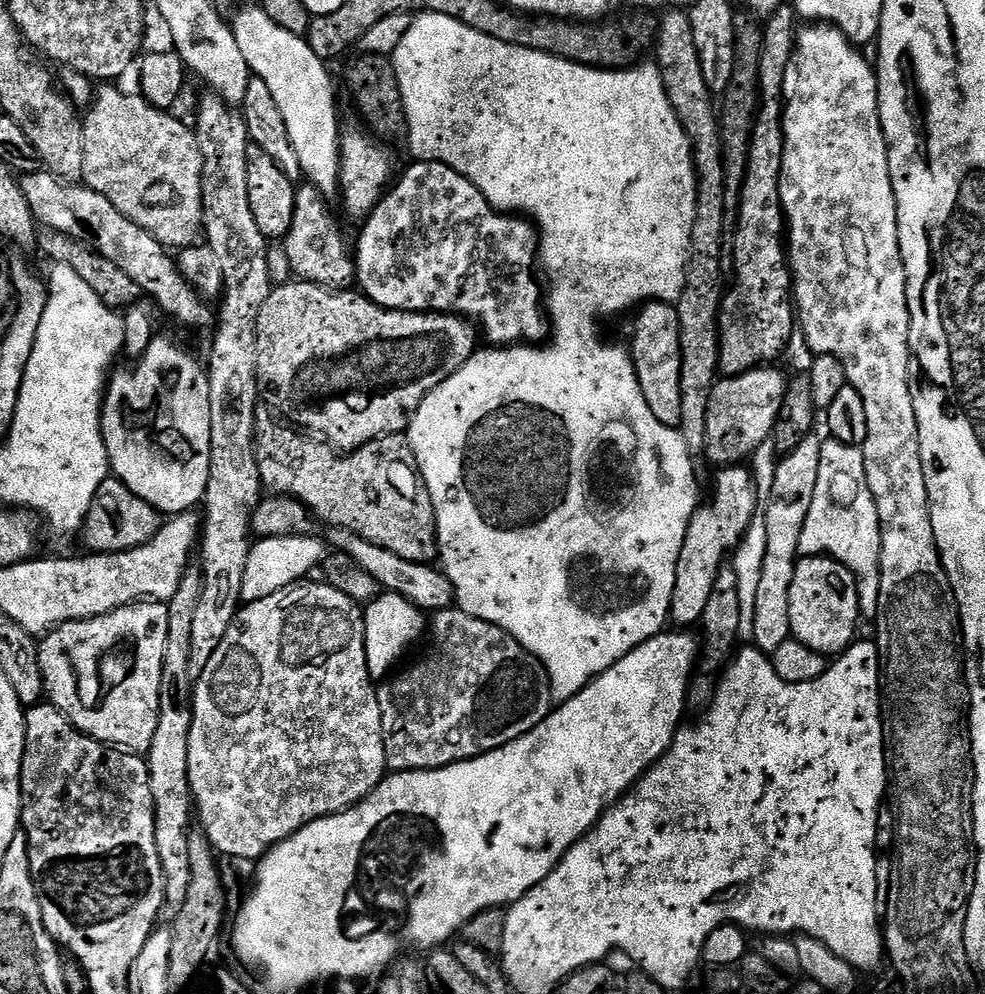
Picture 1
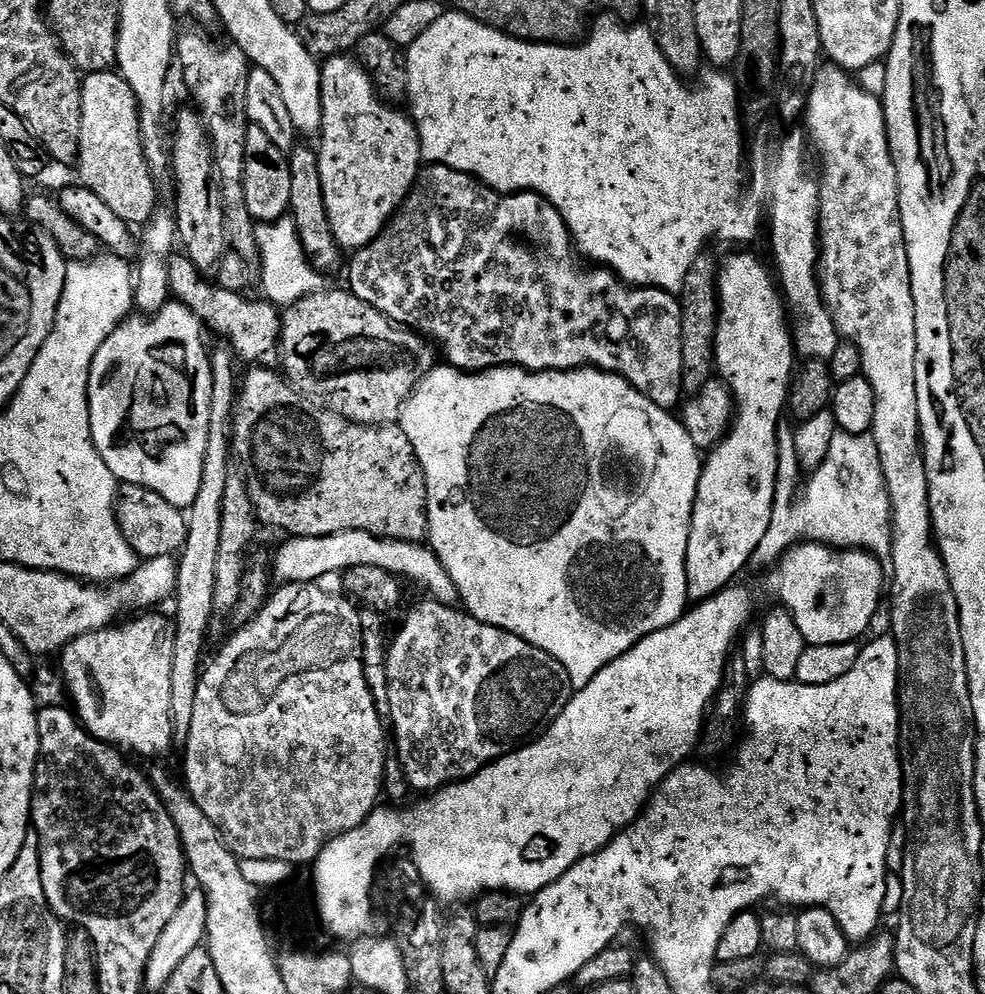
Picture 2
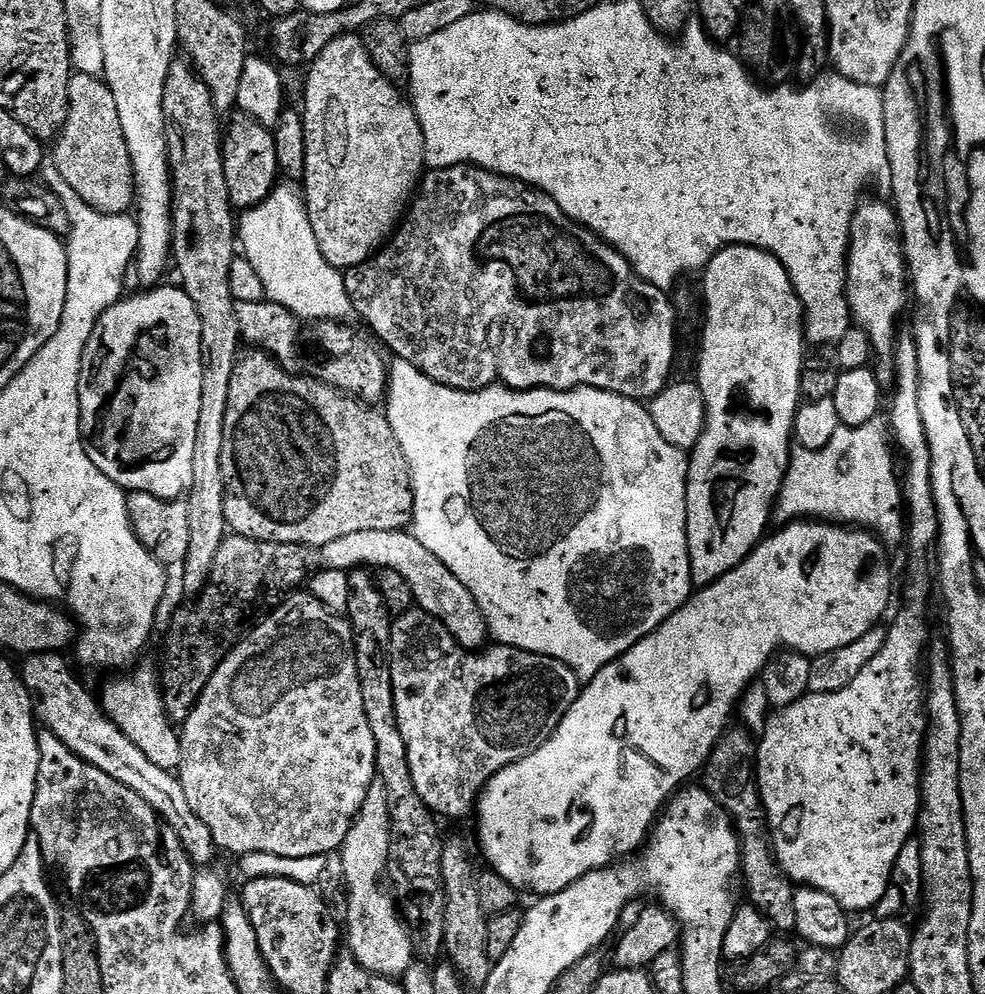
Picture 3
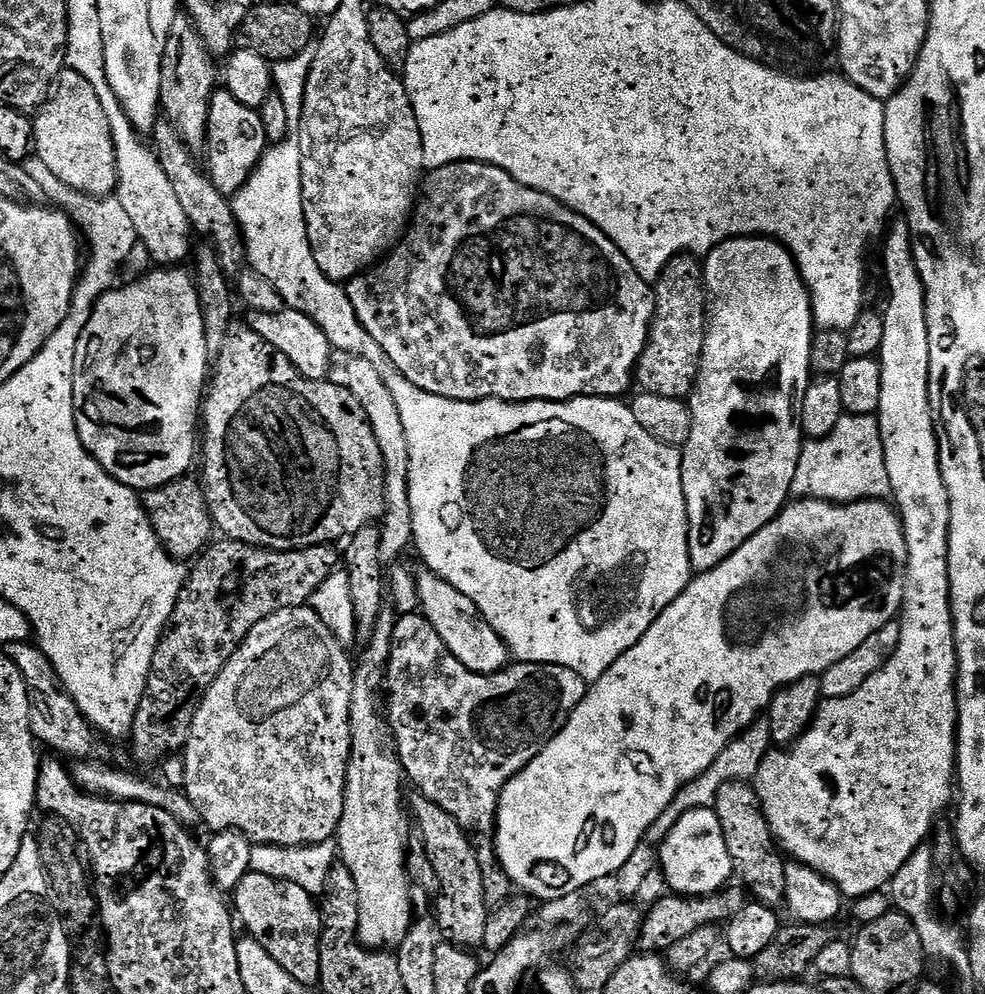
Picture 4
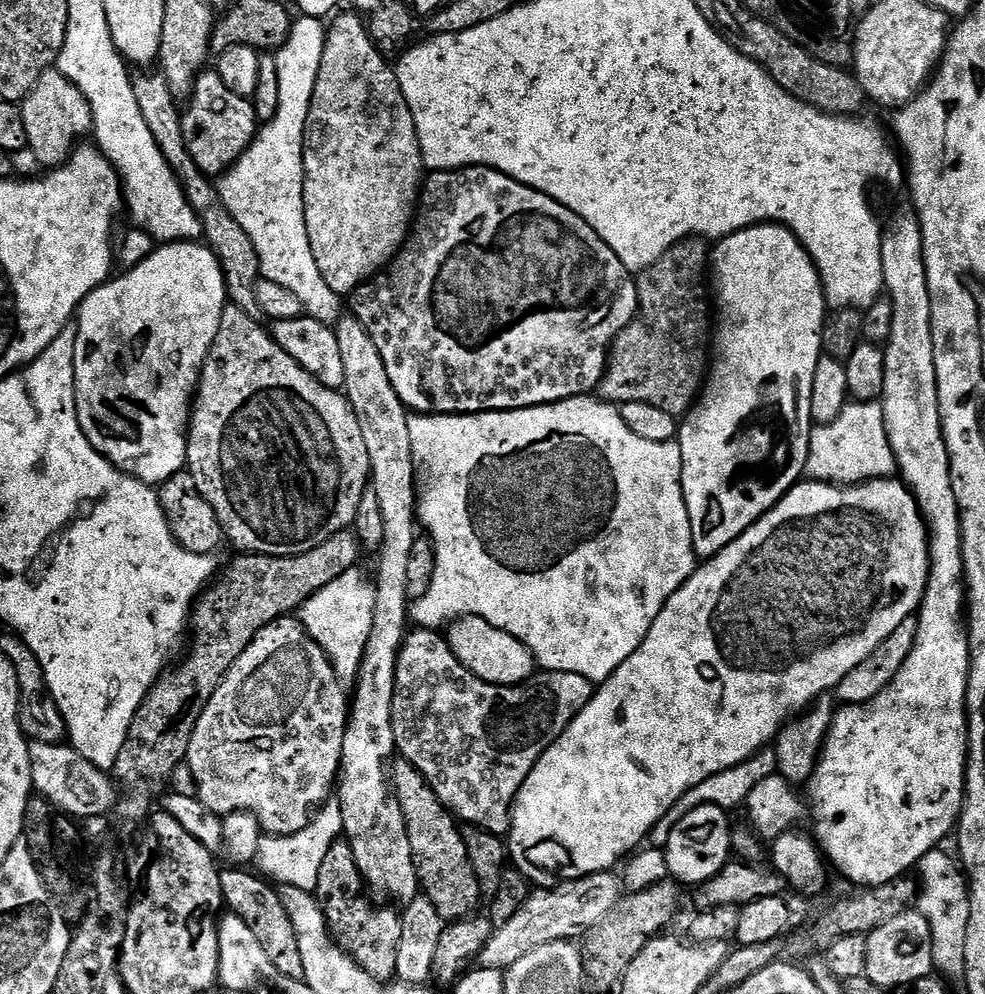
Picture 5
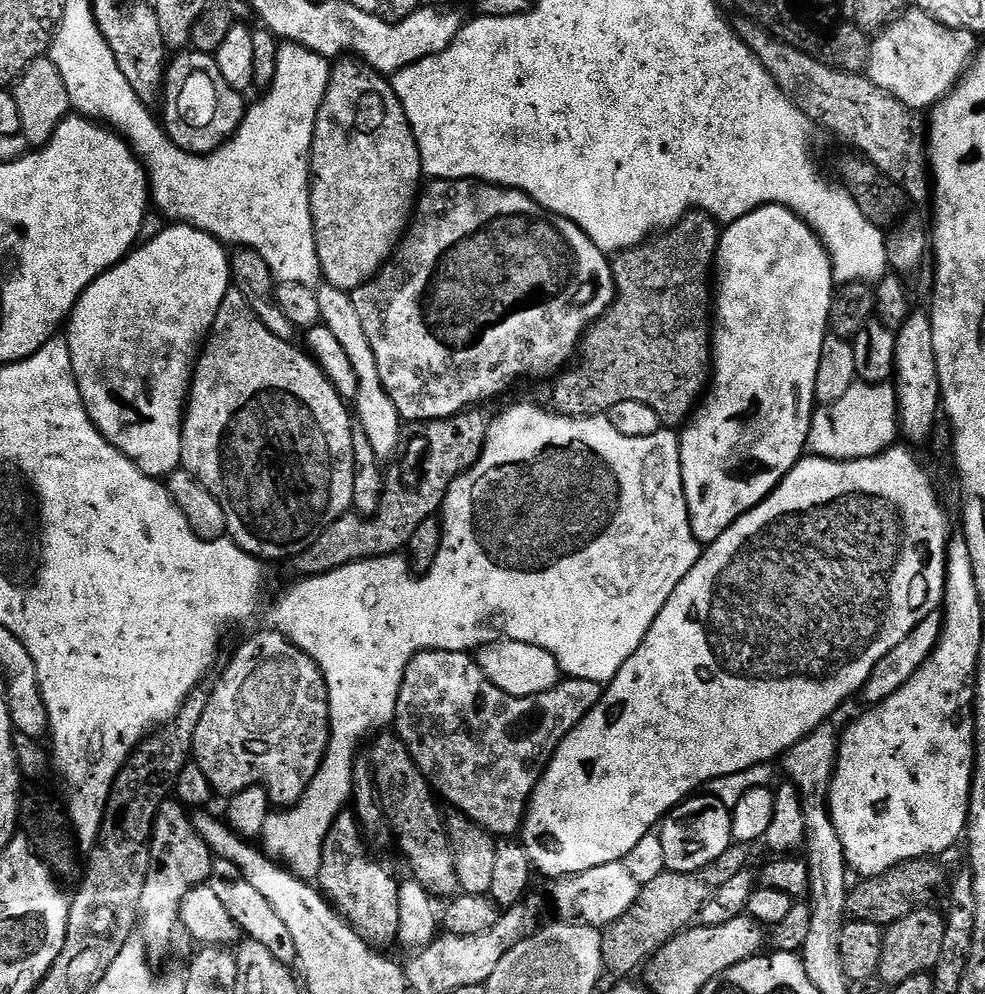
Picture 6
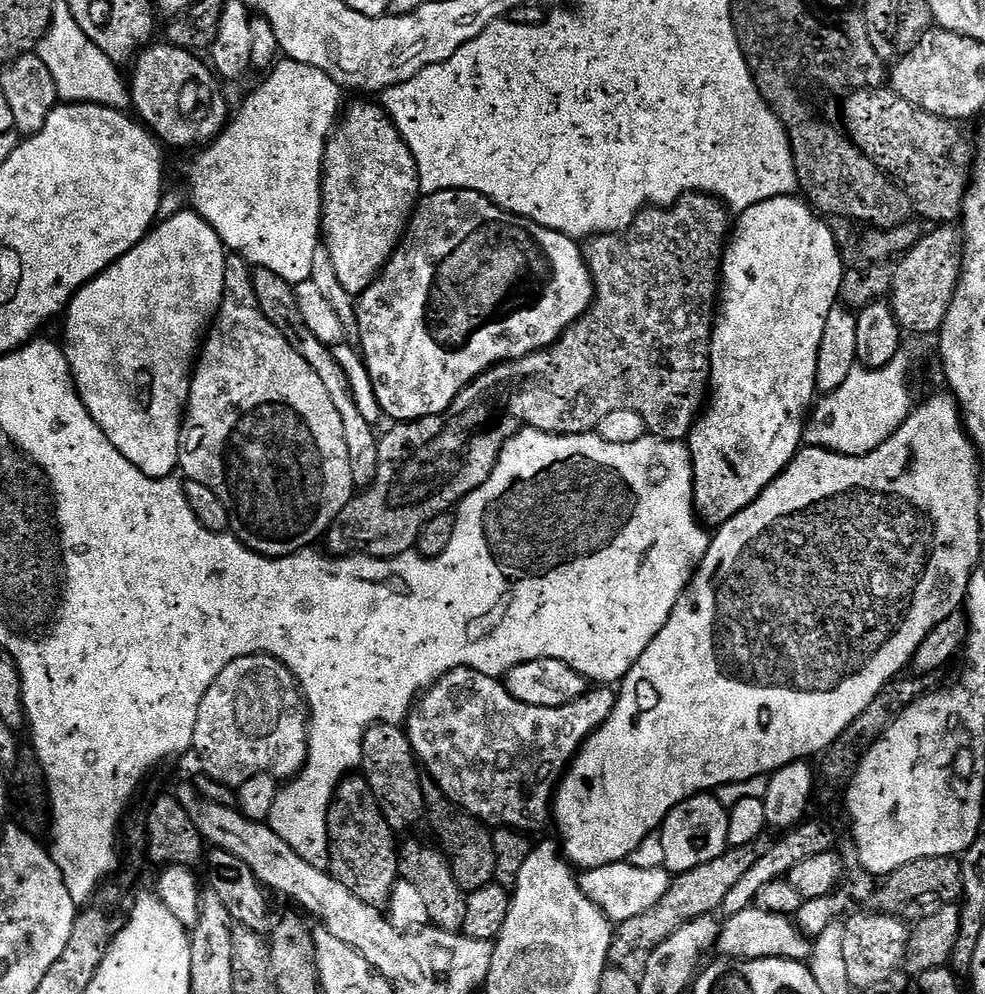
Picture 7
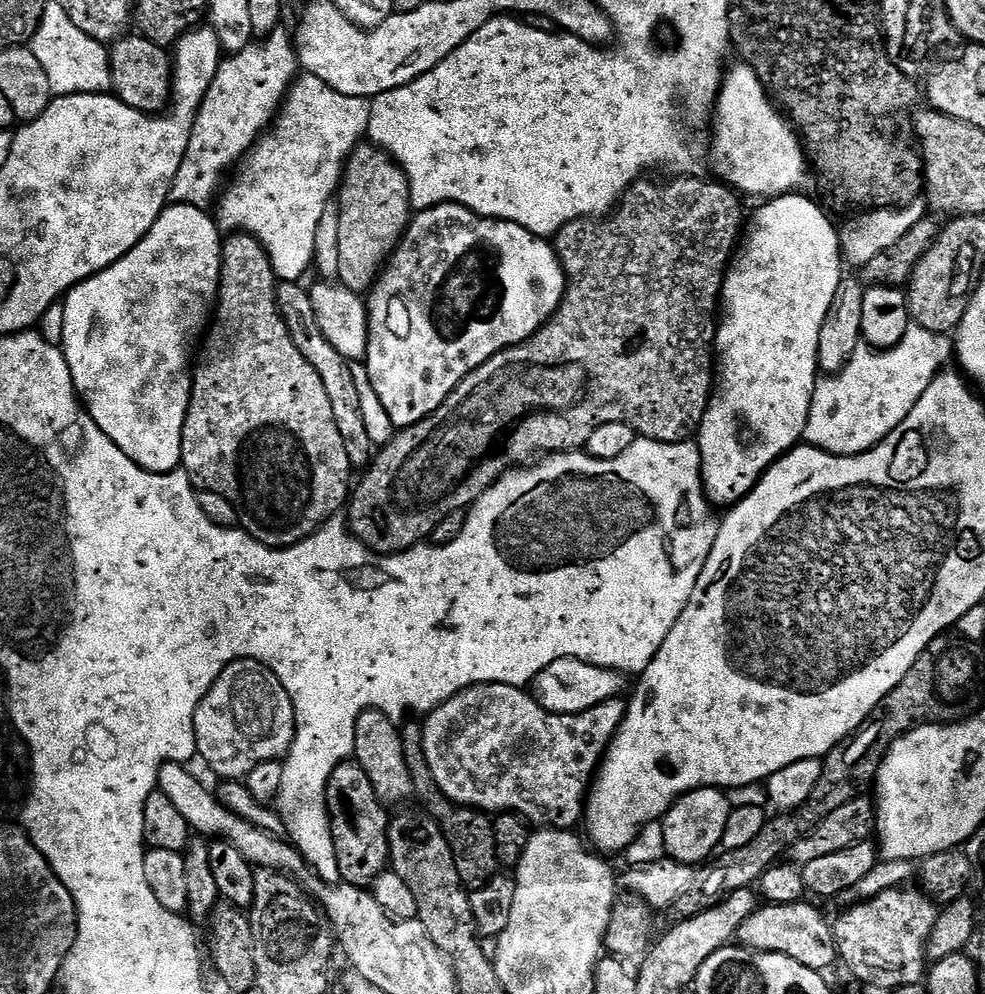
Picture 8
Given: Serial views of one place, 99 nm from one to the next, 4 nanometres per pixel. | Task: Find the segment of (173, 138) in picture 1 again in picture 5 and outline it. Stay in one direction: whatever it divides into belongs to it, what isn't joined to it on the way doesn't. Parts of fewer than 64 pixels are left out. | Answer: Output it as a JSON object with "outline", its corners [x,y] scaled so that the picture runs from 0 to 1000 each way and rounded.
{"outline":[[[57,66],[48,68],[43,78],[39,78],[37,89],[24,98],[20,110],[22,120],[26,122],[27,148],[35,151],[35,159],[39,159],[41,166],[49,171],[61,168],[73,150],[88,138],[85,136],[93,133],[91,103],[83,91],[79,91],[79,87],[75,87],[75,82],[62,74]]]}

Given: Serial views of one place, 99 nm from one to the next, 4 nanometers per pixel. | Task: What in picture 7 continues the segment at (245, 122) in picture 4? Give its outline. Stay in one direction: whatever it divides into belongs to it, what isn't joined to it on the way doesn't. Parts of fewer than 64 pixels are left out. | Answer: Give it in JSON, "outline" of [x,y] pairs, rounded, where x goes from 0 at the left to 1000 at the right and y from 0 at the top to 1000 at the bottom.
{"outline":[[[155,42],[144,49],[133,65],[133,108],[138,108],[137,116],[142,124],[168,146],[176,145],[179,149],[210,146],[232,124],[231,101],[227,98],[228,86],[203,58],[200,53],[191,52],[188,48],[170,42]]]}

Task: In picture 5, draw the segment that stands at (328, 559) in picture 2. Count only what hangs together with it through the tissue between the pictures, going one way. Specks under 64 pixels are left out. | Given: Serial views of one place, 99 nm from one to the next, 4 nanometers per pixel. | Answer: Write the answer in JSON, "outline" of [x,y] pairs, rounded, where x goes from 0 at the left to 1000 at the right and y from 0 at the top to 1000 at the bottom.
{"outline":[[[468,620],[466,624],[460,624],[454,633],[453,643],[461,662],[465,662],[477,678],[498,688],[529,688],[545,675],[544,663],[533,648],[514,638],[514,634],[506,634],[484,620]]]}

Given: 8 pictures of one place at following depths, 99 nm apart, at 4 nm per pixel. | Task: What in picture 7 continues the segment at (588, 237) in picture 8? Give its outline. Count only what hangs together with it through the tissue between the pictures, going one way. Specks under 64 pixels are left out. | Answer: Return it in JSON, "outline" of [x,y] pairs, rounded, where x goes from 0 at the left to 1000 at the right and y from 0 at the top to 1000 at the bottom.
{"outline":[[[698,193],[682,205],[677,207],[659,207],[644,219],[644,223],[632,233],[614,233],[606,235],[592,246],[593,263],[601,277],[603,297],[601,307],[595,311],[593,317],[587,319],[580,326],[568,342],[563,342],[557,350],[549,350],[547,354],[540,354],[525,362],[514,362],[511,366],[504,366],[495,371],[485,381],[479,382],[461,400],[454,414],[447,419],[434,419],[427,423],[402,425],[397,428],[394,436],[385,440],[386,452],[384,453],[384,477],[375,491],[362,494],[356,505],[343,517],[343,521],[336,527],[331,536],[332,554],[338,559],[350,560],[362,557],[381,559],[384,563],[397,563],[399,559],[406,559],[409,555],[421,552],[422,542],[432,529],[437,521],[445,521],[445,517],[459,515],[468,503],[473,502],[478,495],[485,493],[493,481],[502,473],[506,461],[512,452],[512,446],[522,441],[532,431],[545,431],[551,435],[561,435],[568,439],[591,437],[605,432],[607,425],[615,421],[623,412],[644,412],[644,416],[652,416],[659,436],[672,443],[697,444],[703,436],[703,429],[712,418],[717,406],[717,399],[721,394],[723,381],[723,332],[725,329],[725,315],[729,310],[729,287],[733,282],[733,267],[735,252],[741,236],[741,221],[739,225],[740,210],[734,201],[726,197],[719,197],[716,193]]]}

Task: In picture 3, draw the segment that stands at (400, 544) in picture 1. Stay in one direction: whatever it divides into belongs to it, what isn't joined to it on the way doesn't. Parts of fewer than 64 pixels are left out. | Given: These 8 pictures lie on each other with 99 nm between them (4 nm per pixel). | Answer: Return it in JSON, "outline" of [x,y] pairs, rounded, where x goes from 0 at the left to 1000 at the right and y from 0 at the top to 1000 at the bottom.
{"outline":[[[267,352],[249,353],[238,368],[238,380],[234,380],[234,402],[229,404],[229,433],[225,437],[225,485],[229,491],[229,525],[232,532],[242,539],[266,545],[308,547],[314,553],[324,553],[335,545],[343,545],[343,541],[351,541],[351,537],[364,537],[368,533],[404,535],[413,532],[418,525],[420,509],[418,475],[408,457],[408,449],[404,449],[404,441],[400,441],[397,423],[377,405],[362,402],[360,398],[344,390],[336,390],[325,382],[301,377],[305,376],[297,376],[287,370],[280,359],[273,358]]]}

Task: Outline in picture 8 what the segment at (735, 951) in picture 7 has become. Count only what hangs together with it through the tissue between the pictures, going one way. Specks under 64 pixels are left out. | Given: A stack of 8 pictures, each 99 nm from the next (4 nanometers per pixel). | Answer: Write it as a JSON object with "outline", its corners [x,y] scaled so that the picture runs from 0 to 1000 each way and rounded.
{"outline":[[[821,907],[811,909],[782,909],[769,912],[757,928],[747,937],[750,953],[760,954],[763,958],[781,958],[806,964],[822,976],[836,979],[845,969],[850,969],[849,939],[843,926],[840,926],[826,910]]]}

